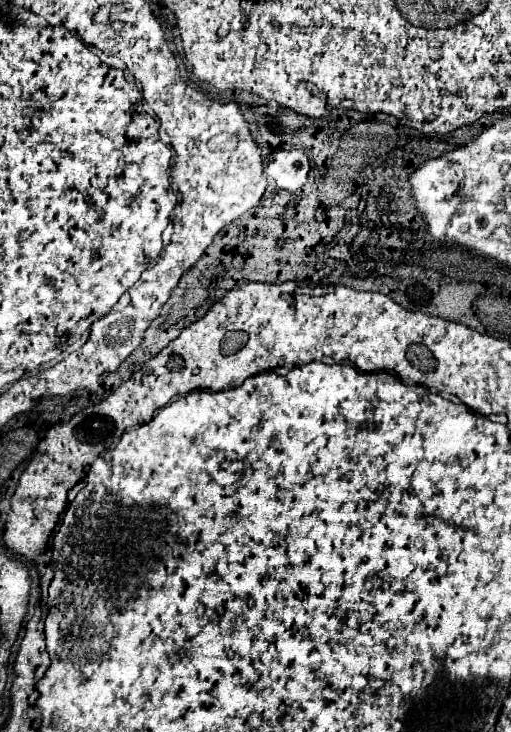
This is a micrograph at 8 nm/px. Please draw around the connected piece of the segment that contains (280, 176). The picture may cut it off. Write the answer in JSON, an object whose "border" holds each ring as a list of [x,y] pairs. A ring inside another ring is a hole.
{"border":[[[280,149],[274,155],[272,163],[268,163],[266,167],[268,177],[274,179],[280,189],[290,191],[290,193],[298,191],[304,185],[308,171],[310,171],[308,157],[300,149],[292,149],[292,151]]]}

